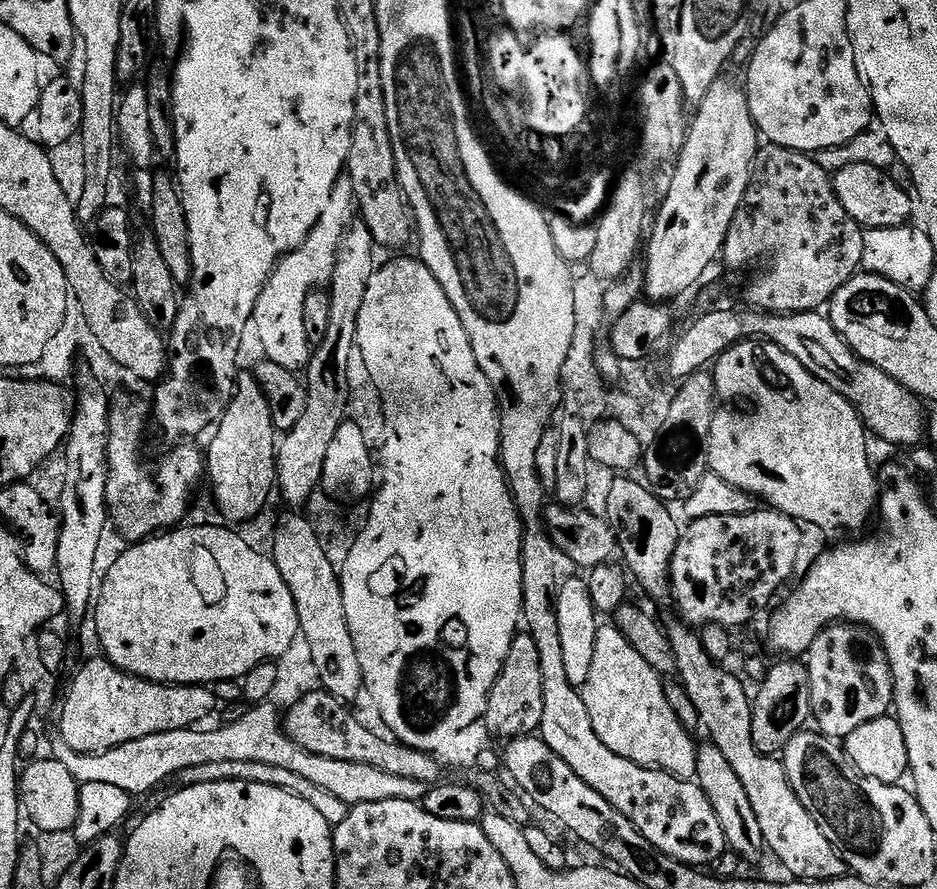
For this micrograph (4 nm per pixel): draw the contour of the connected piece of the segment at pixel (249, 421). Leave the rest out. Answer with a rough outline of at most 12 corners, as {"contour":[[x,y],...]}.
{"contour":[[241,375],[206,447],[206,480],[233,525],[274,496],[278,433]]}

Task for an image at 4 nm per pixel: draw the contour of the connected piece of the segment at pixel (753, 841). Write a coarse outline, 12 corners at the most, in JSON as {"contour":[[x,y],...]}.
{"contour":[[710,742],[696,750],[695,783],[722,840],[745,861],[766,845],[746,786]]}

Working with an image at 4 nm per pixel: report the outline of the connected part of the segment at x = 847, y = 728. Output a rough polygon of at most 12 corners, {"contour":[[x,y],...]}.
{"contour":[[837,622],[806,653],[811,719],[843,741],[889,715],[870,629]]}

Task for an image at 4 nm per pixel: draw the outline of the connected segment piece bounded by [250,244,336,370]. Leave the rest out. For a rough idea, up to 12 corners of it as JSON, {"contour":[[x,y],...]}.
{"contour":[[332,244],[277,264],[250,324],[267,359],[307,369],[306,294],[327,285]]}

